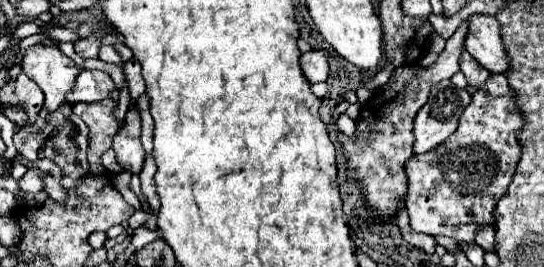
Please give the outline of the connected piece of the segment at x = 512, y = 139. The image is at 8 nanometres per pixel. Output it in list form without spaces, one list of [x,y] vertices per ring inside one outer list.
[[[492,74],[472,94],[472,102],[464,108],[456,132],[432,152],[412,156],[406,162],[410,226],[416,232],[452,236],[460,242],[474,242],[480,226],[496,226],[496,204],[506,194],[520,160],[518,132],[522,126],[524,116],[518,108],[516,92],[508,86],[506,76]]]

